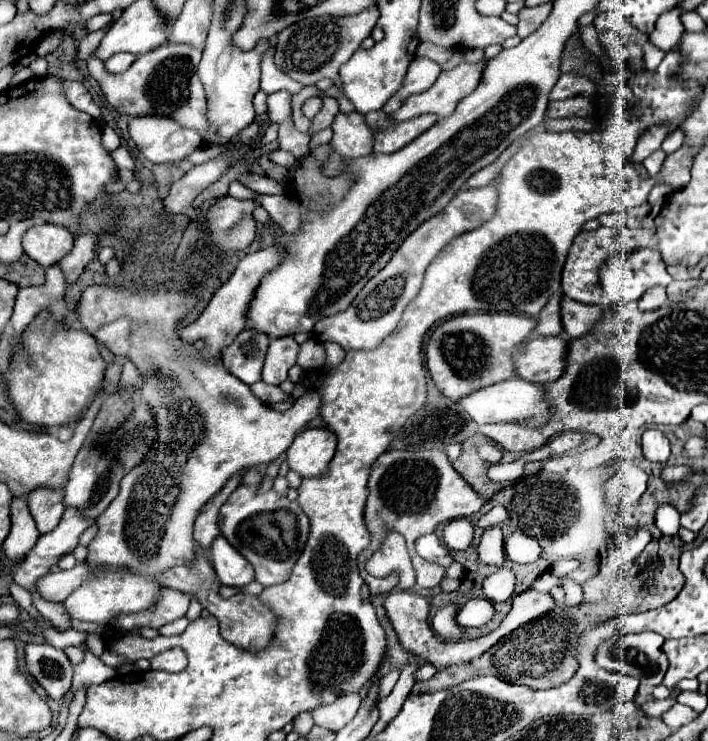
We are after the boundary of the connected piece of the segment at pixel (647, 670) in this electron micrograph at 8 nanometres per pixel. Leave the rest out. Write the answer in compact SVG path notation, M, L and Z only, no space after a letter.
M642 632L642 634L622 634L622 636L614 636L608 638L606 642L600 644L598 652L596 652L596 662L610 672L622 672L628 676L638 678L642 684L648 686L658 686L662 684L666 672L668 672L668 658L662 650L664 638L656 632Z

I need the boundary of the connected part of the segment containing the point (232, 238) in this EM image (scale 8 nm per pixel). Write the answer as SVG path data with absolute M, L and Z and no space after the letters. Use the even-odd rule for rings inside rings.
M232 196L220 198L206 214L208 232L214 246L218 246L222 252L238 252L250 246L256 234L252 210L252 200L238 200Z

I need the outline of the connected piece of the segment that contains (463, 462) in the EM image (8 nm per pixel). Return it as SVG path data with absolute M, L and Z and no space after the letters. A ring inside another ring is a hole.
M476 432L474 436L466 438L462 442L462 456L458 460L452 462L454 470L462 474L462 478L474 486L474 490L486 498L494 496L498 490L504 488L504 482L492 482L488 476L486 476L486 470L488 470L488 462L484 462L480 456L478 456L478 448L488 442L486 436L482 436L480 432Z

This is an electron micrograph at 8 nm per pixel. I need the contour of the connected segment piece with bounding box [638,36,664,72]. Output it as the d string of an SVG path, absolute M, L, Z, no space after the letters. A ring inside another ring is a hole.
M638 36L638 38L640 38L640 42L644 44L646 70L648 70L648 72L656 72L658 64L660 64L660 62L662 62L662 58L664 58L664 52L662 52L662 50L658 50L658 48L654 48L654 46L646 40L646 36Z

